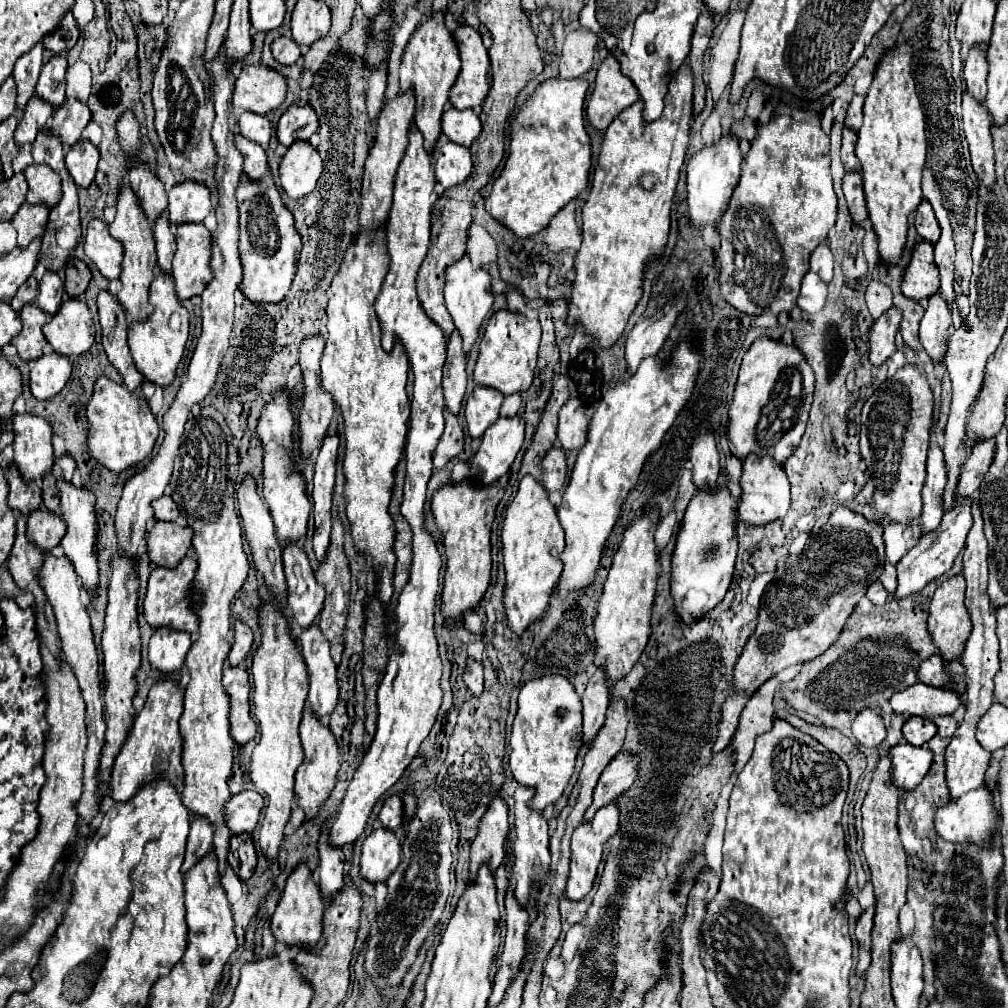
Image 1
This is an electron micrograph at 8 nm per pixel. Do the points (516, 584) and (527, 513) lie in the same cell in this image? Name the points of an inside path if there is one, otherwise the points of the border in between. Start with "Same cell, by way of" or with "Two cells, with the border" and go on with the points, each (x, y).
Same cell, by way of (518, 582), (515, 567)

